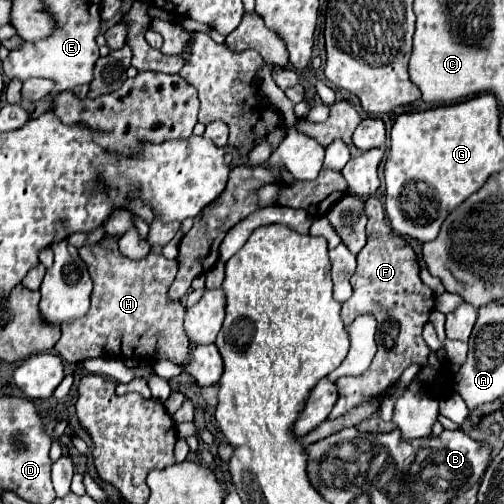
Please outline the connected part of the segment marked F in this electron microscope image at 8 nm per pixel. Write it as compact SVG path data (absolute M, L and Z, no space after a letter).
M369 197L365 201L365 213L369 217L367 223L367 245L357 255L357 271L351 277L353 297L343 303L341 319L343 323L351 323L359 315L373 315L377 321L377 357L371 363L369 371L361 377L341 377L337 379L339 399L329 413L329 419L337 419L349 413L353 407L377 399L383 391L393 387L401 373L417 363L419 367L427 365L427 357L431 349L425 345L421 337L421 329L427 323L433 307L435 295L433 291L419 279L419 261L411 245L395 235L393 229L385 221L385 209L377 197Z

